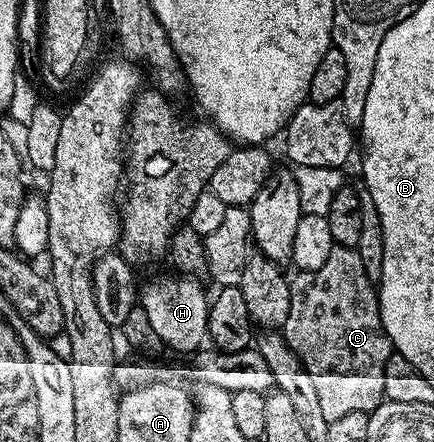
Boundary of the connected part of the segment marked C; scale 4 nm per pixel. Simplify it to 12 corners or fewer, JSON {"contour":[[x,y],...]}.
{"contour":[[361,256],[294,276],[281,333],[325,420],[385,400],[393,347]]}

